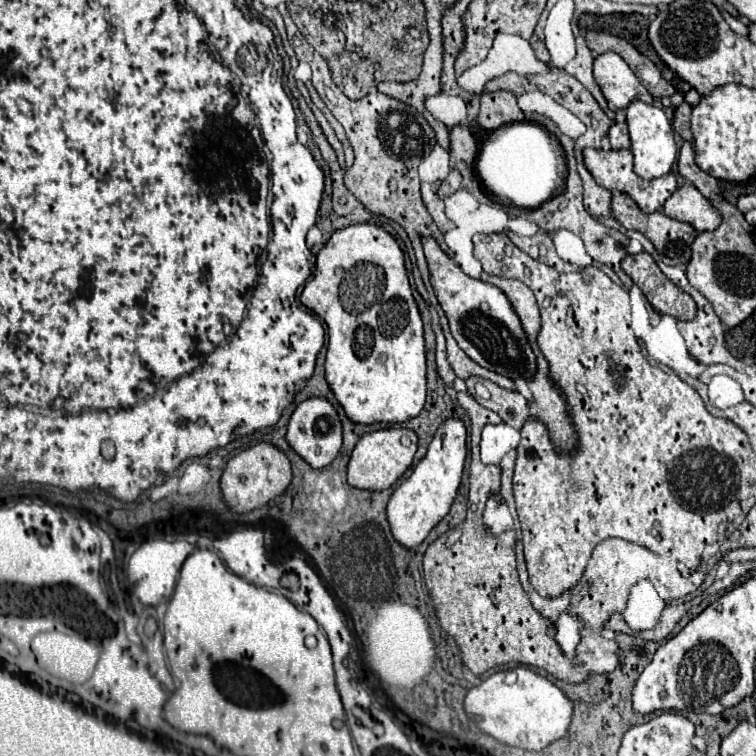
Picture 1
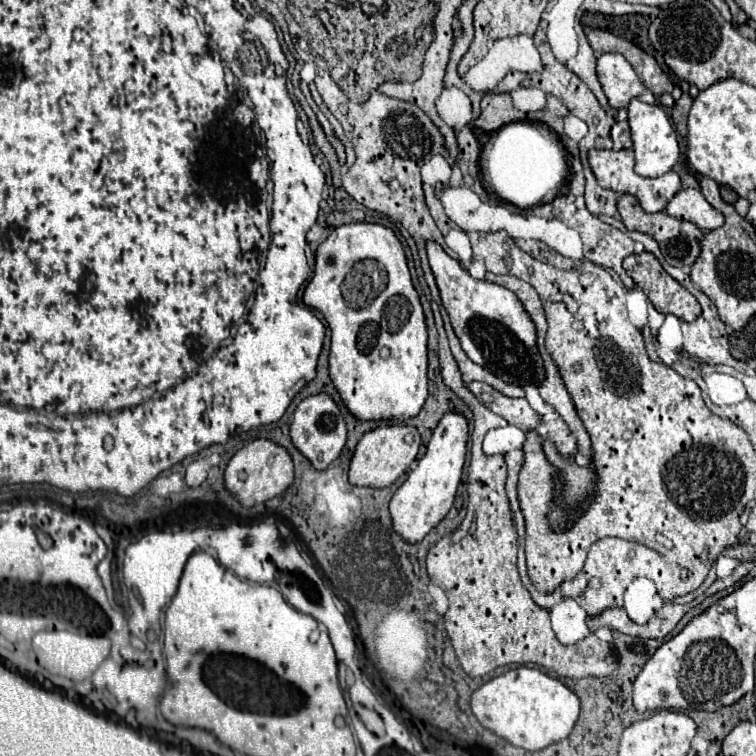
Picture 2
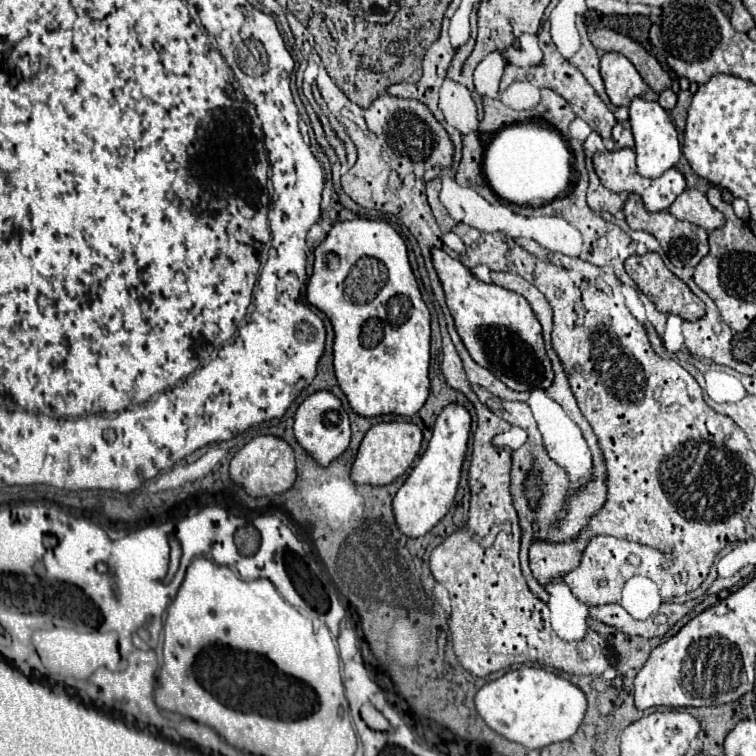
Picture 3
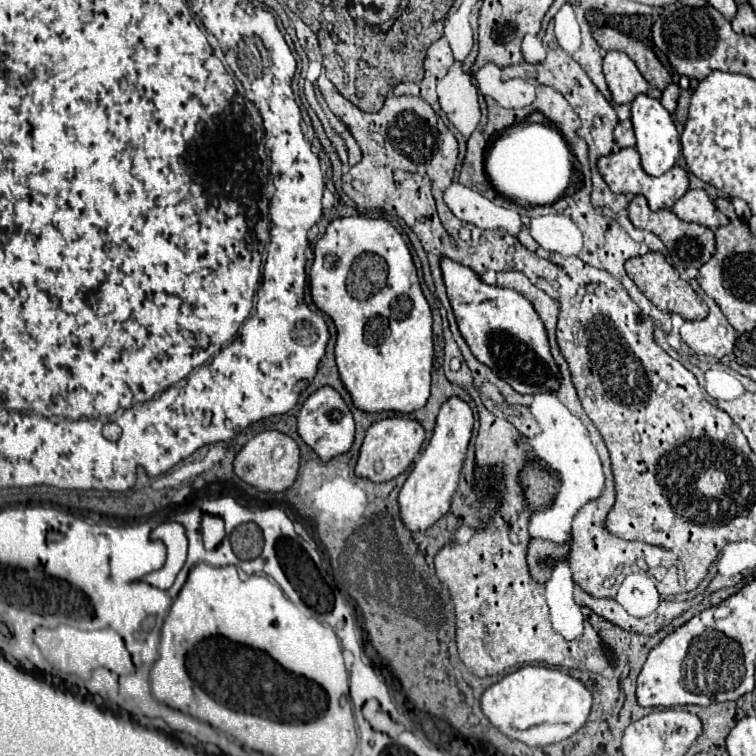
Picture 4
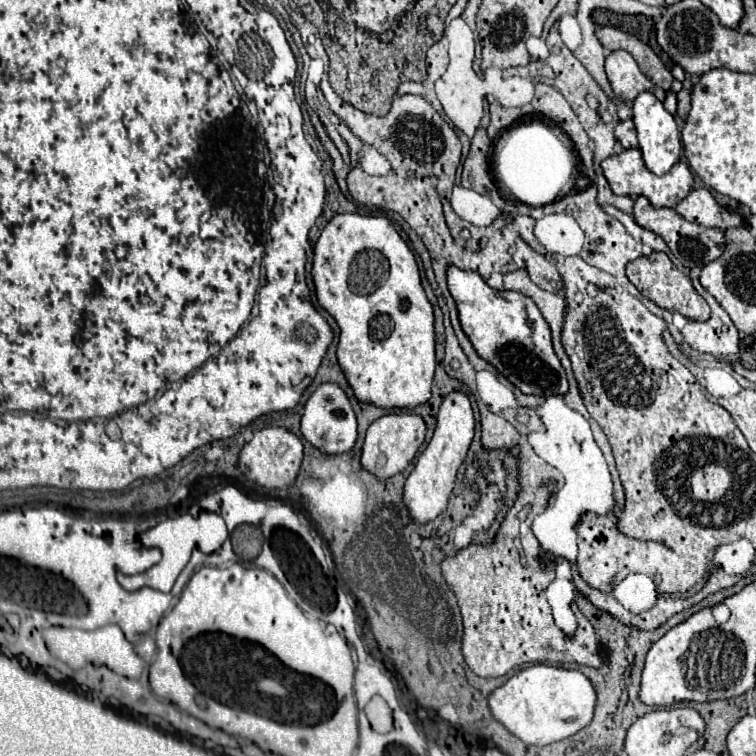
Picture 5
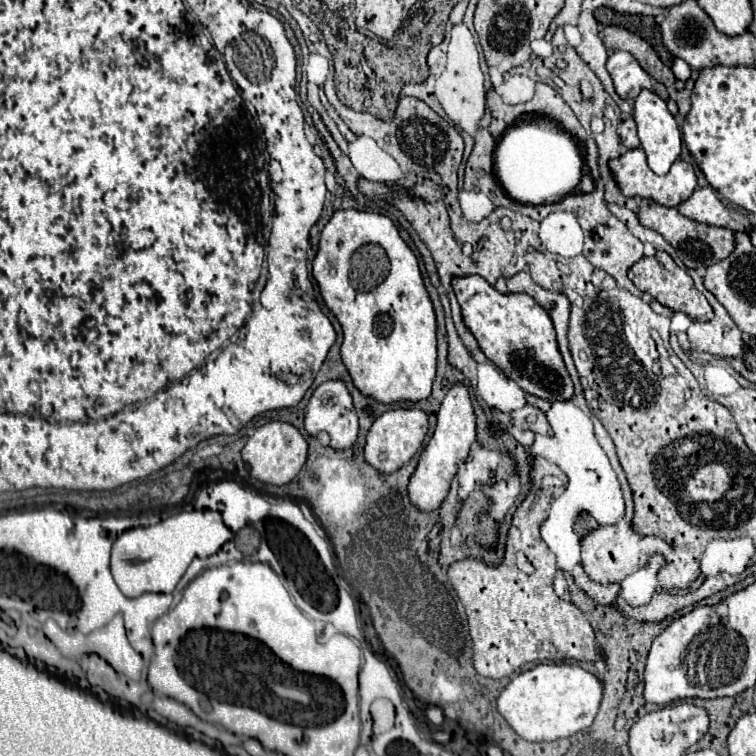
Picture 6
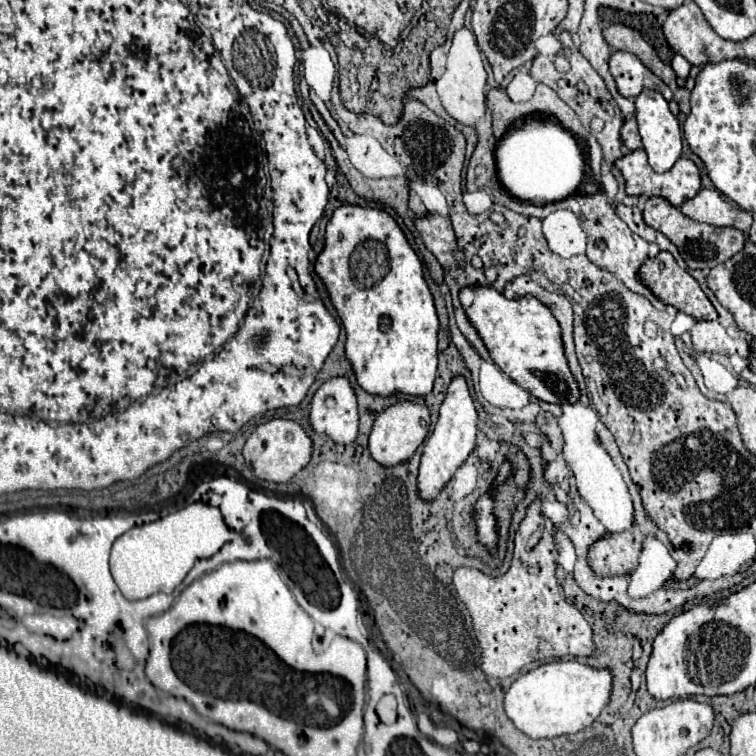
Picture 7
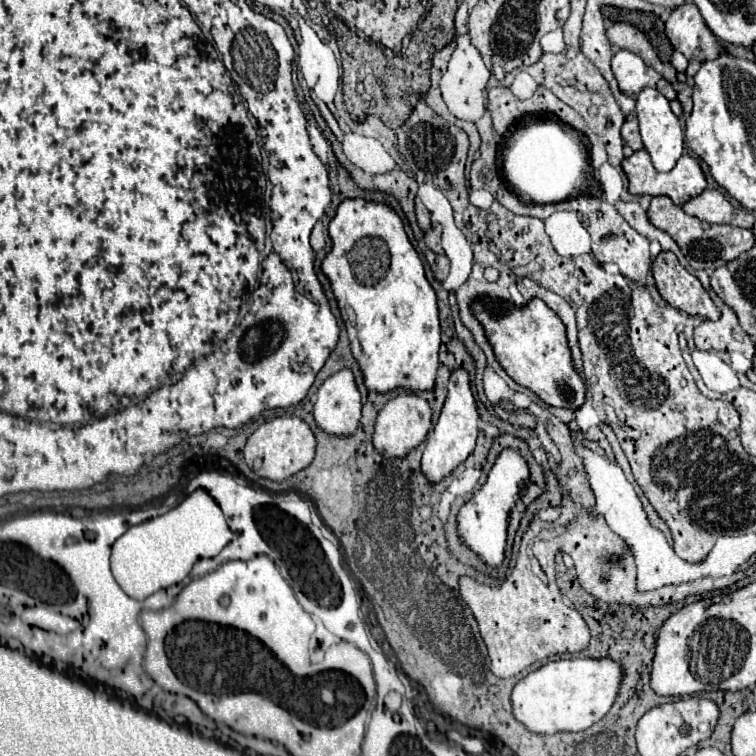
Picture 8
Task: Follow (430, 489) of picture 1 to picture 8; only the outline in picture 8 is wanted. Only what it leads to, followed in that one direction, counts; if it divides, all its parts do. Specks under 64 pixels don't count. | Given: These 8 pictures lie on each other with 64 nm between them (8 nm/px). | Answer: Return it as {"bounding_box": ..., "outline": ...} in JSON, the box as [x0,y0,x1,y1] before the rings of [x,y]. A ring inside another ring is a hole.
{"bounding_box":[422,368,478,482],"outline":[[[456,368],[450,374],[448,396],[442,406],[438,424],[434,426],[434,434],[426,442],[426,450],[422,454],[422,472],[430,482],[440,482],[446,474],[450,474],[458,464],[462,464],[474,450],[478,438],[478,406],[470,388],[470,374],[464,368]]]}

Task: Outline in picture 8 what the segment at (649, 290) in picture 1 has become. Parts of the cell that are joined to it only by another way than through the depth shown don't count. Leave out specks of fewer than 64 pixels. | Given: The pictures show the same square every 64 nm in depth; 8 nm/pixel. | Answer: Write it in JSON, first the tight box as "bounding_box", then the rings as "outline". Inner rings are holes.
{"bounding_box":[652,252,720,320],"outline":[[[660,252],[652,262],[652,274],[662,298],[670,306],[702,320],[720,318],[720,310],[704,290],[702,282],[678,262],[674,252]]]}

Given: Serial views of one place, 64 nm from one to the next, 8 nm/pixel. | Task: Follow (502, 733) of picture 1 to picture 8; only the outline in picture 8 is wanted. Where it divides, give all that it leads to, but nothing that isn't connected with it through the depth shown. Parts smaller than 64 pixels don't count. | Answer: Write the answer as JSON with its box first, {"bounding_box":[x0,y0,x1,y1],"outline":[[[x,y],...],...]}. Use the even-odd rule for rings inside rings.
{"bounding_box":[512,658,624,734],"outline":[[[570,658],[548,662],[512,690],[514,716],[536,734],[580,732],[602,720],[620,694],[624,668],[612,658]]]}

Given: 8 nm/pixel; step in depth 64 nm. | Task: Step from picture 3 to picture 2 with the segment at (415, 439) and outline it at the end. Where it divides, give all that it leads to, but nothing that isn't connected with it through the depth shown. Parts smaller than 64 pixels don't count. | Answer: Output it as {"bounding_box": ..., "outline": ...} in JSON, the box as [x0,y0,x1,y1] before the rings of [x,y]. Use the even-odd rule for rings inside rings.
{"bounding_box":[350,424,420,488],"outline":[[[406,424],[378,426],[360,438],[350,462],[350,482],[354,486],[386,488],[408,470],[408,466],[414,462],[418,454],[418,448],[420,448],[420,432],[414,426]]]}

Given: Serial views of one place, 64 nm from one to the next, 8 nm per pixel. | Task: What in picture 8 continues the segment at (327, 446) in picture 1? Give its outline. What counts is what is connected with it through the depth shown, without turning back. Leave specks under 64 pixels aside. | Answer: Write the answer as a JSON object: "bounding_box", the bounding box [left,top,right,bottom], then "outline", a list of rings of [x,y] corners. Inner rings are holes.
{"bounding_box":[314,368,362,434],"outline":[[[344,368],[332,374],[318,390],[314,404],[316,424],[330,434],[352,434],[360,422],[362,396],[358,392],[354,374]]]}

